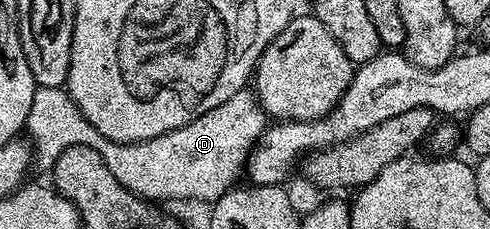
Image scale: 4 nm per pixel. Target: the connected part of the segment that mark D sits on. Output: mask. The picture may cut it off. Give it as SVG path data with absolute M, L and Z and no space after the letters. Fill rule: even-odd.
M36 88L25 124L35 167L51 173L55 160L70 146L86 145L102 156L103 162L126 190L148 202L160 200L208 200L215 202L232 191L245 171L249 150L268 124L264 109L249 89L239 91L221 106L207 111L194 122L158 138L140 143L115 143L98 133L76 104L67 89ZM236 180L236 181L235 181Z

